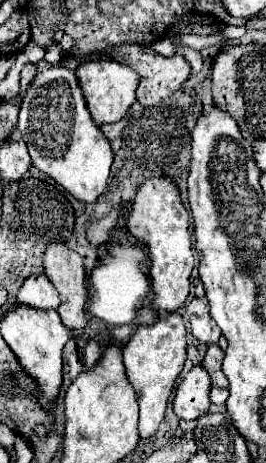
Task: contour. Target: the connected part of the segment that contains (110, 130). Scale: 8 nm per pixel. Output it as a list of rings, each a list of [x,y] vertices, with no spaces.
[[[121,120],[121,122],[117,122],[117,124],[107,124],[107,126],[101,128],[101,132],[103,132],[105,138],[109,140],[113,152],[117,152],[119,146],[121,146],[121,132],[123,132],[125,124],[127,124],[127,120]]]

